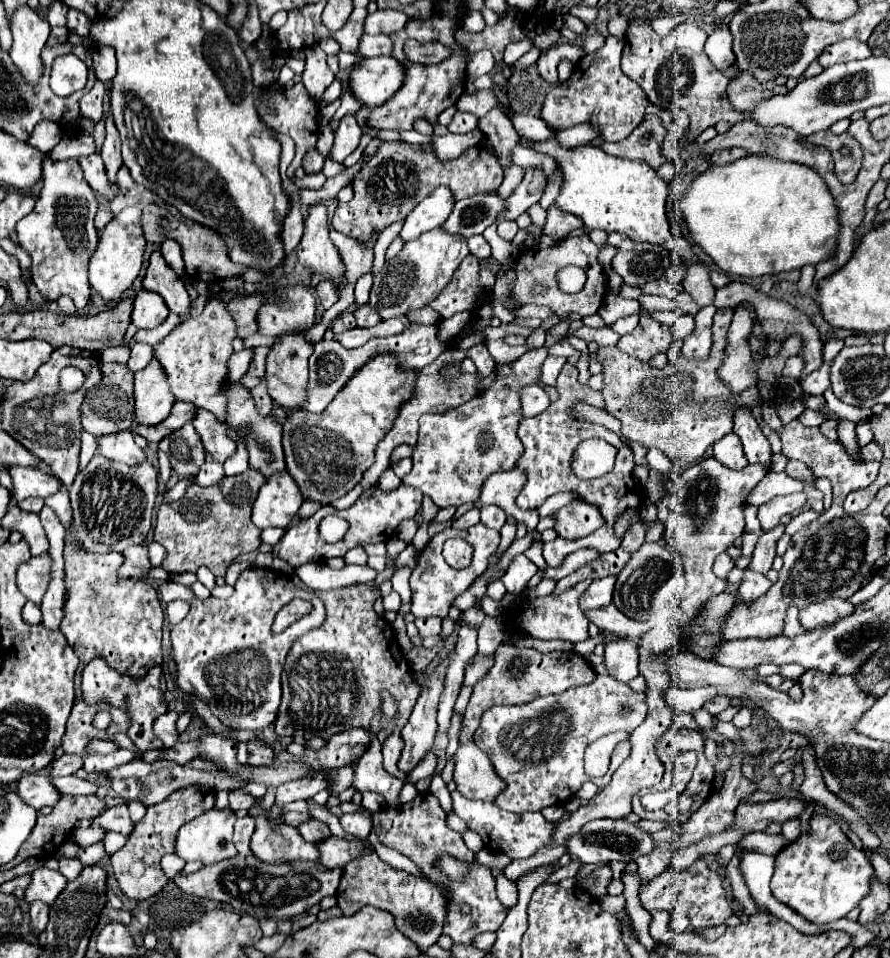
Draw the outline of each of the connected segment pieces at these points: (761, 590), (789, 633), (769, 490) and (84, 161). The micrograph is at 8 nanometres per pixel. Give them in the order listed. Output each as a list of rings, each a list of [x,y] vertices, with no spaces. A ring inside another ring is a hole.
[[[750,569],[744,571],[744,579],[738,587],[738,597],[742,603],[754,603],[758,597],[762,597],[768,589],[770,589],[770,581],[766,579],[766,575],[760,573],[750,573]]]
[[[794,607],[788,609],[788,617],[786,617],[786,625],[784,625],[784,633],[786,633],[786,637],[790,637],[790,639],[796,639],[798,635],[806,633],[806,629],[804,629],[804,627],[800,625],[800,621],[798,621],[798,609],[794,609]]]
[[[766,473],[766,479],[762,479],[758,483],[758,489],[754,489],[754,493],[750,495],[752,505],[764,505],[766,501],[770,501],[776,495],[792,495],[792,493],[800,493],[804,489],[804,485],[798,479],[788,477],[786,473]]]
[[[88,155],[88,157],[80,157],[78,159],[80,167],[84,169],[84,179],[88,181],[88,185],[98,191],[104,201],[112,201],[114,199],[114,193],[118,191],[116,185],[110,185],[106,181],[106,173],[104,173],[104,163],[102,163],[102,157],[100,155]]]

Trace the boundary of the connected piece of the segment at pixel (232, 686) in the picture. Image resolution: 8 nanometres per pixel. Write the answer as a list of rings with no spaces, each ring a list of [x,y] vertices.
[[[252,567],[246,569],[236,585],[234,585],[234,595],[230,599],[198,599],[190,587],[166,581],[159,587],[160,599],[170,602],[175,599],[183,599],[190,605],[188,615],[172,627],[170,637],[172,637],[172,649],[174,649],[174,659],[176,659],[176,683],[180,685],[182,691],[192,691],[196,697],[202,697],[210,711],[218,715],[220,721],[226,721],[232,729],[266,729],[270,723],[274,723],[280,707],[280,697],[282,697],[282,685],[280,685],[280,675],[282,667],[286,663],[288,649],[292,647],[292,641],[300,637],[300,631],[294,631],[292,637],[288,635],[272,635],[270,627],[274,622],[279,609],[295,598],[308,599],[310,603],[322,603],[314,591],[310,589],[300,589],[296,587],[286,573],[274,571],[274,569],[260,569]]]

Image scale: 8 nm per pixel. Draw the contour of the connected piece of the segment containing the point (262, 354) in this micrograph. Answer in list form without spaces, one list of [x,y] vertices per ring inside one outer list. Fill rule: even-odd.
[[[256,347],[252,365],[250,365],[246,377],[240,381],[244,387],[254,389],[254,387],[264,379],[264,373],[266,373],[266,355],[268,355],[268,351],[270,351],[270,347]]]

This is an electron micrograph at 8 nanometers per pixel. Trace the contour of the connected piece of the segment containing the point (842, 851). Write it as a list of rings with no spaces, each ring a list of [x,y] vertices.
[[[812,813],[806,833],[778,851],[770,881],[772,895],[812,923],[830,923],[846,917],[868,893],[872,865],[864,851],[856,849],[840,825],[822,813]]]

